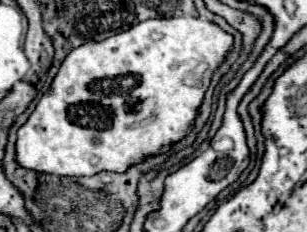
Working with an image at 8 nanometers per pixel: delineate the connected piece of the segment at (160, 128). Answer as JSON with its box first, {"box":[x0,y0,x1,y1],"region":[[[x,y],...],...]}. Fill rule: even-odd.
{"box":[17,17,233,177],"region":[[[171,17],[171,19],[147,19],[123,33],[117,33],[115,37],[109,37],[107,41],[89,41],[87,45],[81,45],[79,49],[73,49],[61,63],[59,73],[55,75],[49,91],[39,99],[35,111],[29,115],[27,123],[17,131],[17,161],[25,169],[33,169],[39,173],[51,173],[51,175],[71,175],[71,177],[83,177],[83,175],[97,175],[101,171],[111,171],[111,173],[127,173],[131,165],[143,163],[147,157],[163,155],[171,151],[171,145],[179,143],[185,139],[193,127],[195,119],[199,115],[205,91],[211,85],[213,73],[219,69],[219,65],[225,61],[227,53],[233,49],[233,35],[223,31],[217,23],[203,21],[199,17]]]}

